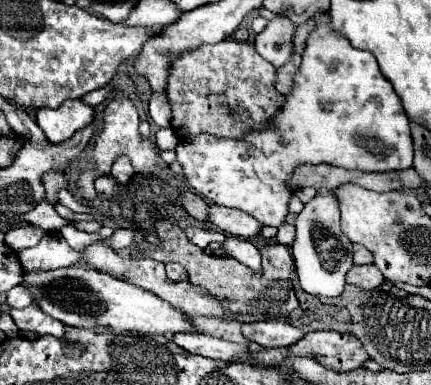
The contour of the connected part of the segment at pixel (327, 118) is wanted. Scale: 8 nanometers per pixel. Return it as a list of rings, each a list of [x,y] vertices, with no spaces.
[[[317,25],[309,37],[307,37],[307,43],[305,43],[305,51],[301,53],[303,61],[301,61],[301,67],[297,71],[297,75],[293,77],[293,89],[289,95],[285,95],[285,105],[281,105],[281,109],[273,115],[273,119],[269,119],[269,123],[259,129],[259,131],[249,131],[243,139],[219,139],[219,137],[213,137],[209,133],[201,133],[197,137],[189,137],[189,139],[179,139],[177,147],[175,147],[175,153],[177,153],[177,161],[179,165],[183,167],[183,177],[187,179],[189,187],[197,193],[201,193],[201,197],[205,197],[207,201],[211,203],[217,203],[217,205],[225,205],[225,207],[233,207],[233,209],[241,209],[245,211],[247,215],[255,217],[257,221],[261,221],[263,225],[271,225],[271,227],[279,227],[287,213],[289,213],[289,201],[293,197],[293,191],[287,187],[289,183],[289,177],[293,175],[293,171],[305,163],[311,163],[311,165],[319,165],[319,163],[329,163],[329,165],[335,165],[335,167],[345,167],[345,169],[359,169],[359,171],[399,171],[399,169],[409,169],[413,167],[413,141],[411,141],[411,133],[409,133],[409,119],[403,111],[403,105],[401,105],[401,99],[397,97],[397,93],[393,91],[393,85],[381,75],[379,71],[379,65],[375,61],[375,57],[369,53],[369,51],[361,51],[361,49],[355,49],[347,37],[341,37],[341,33],[333,33],[331,25]]]

